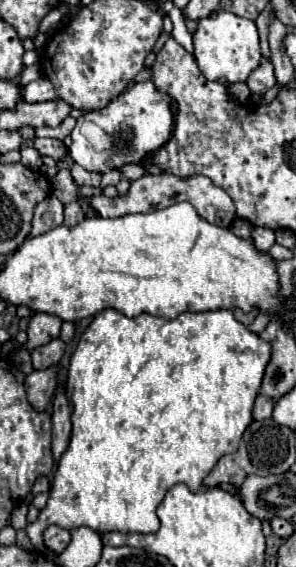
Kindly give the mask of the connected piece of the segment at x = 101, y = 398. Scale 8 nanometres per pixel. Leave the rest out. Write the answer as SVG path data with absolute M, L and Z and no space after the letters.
M116 309L100 311L92 319L88 329L82 333L82 337L78 341L78 347L76 347L76 351L74 351L74 355L70 359L66 395L68 395L68 401L72 405L72 417L70 417L72 433L70 433L68 449L62 453L62 457L58 461L54 479L52 479L52 487L50 487L48 503L40 511L36 523L28 523L26 525L26 533L28 533L32 545L38 550L43 549L42 531L46 529L46 525L52 525L52 523L60 525L60 527L64 527L68 531L86 525L92 531L96 531L98 535L110 533L110 531L154 533L160 527L160 521L156 517L156 507L164 499L166 491L172 489L176 483L184 483L184 485L188 485L188 489L192 489L192 493L198 493L202 489L204 477L214 469L218 459L228 455L228 453L234 453L236 445L240 445L242 433L252 423L254 399L258 397L260 383L262 383L262 377L264 377L264 369L266 369L266 365L270 361L270 355L272 355L272 347L266 341L262 341L256 333L248 331L242 323L238 323L230 309L206 311L206 313L182 313L174 321L168 321L168 319L162 319L162 317L154 317L154 315L148 315L148 313L140 313L138 317L128 319L124 313L120 313Z

